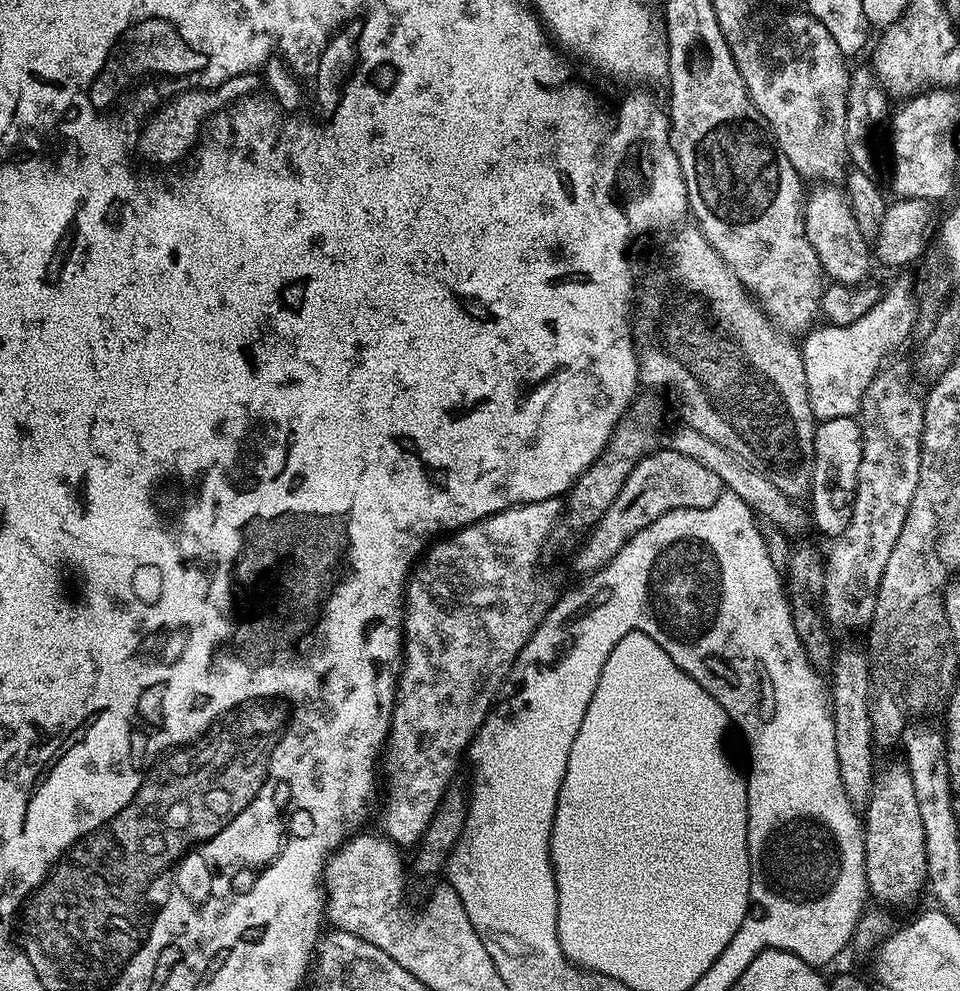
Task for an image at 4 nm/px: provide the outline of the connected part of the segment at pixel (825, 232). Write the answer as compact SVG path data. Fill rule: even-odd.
M826 188L809 195L804 210L806 234L810 246L814 246L814 254L818 254L818 262L824 267L824 275L829 281L860 286L865 283L864 279L867 278L873 264L870 259L870 244L858 230L858 222L850 209L847 197L840 190L839 192Z

